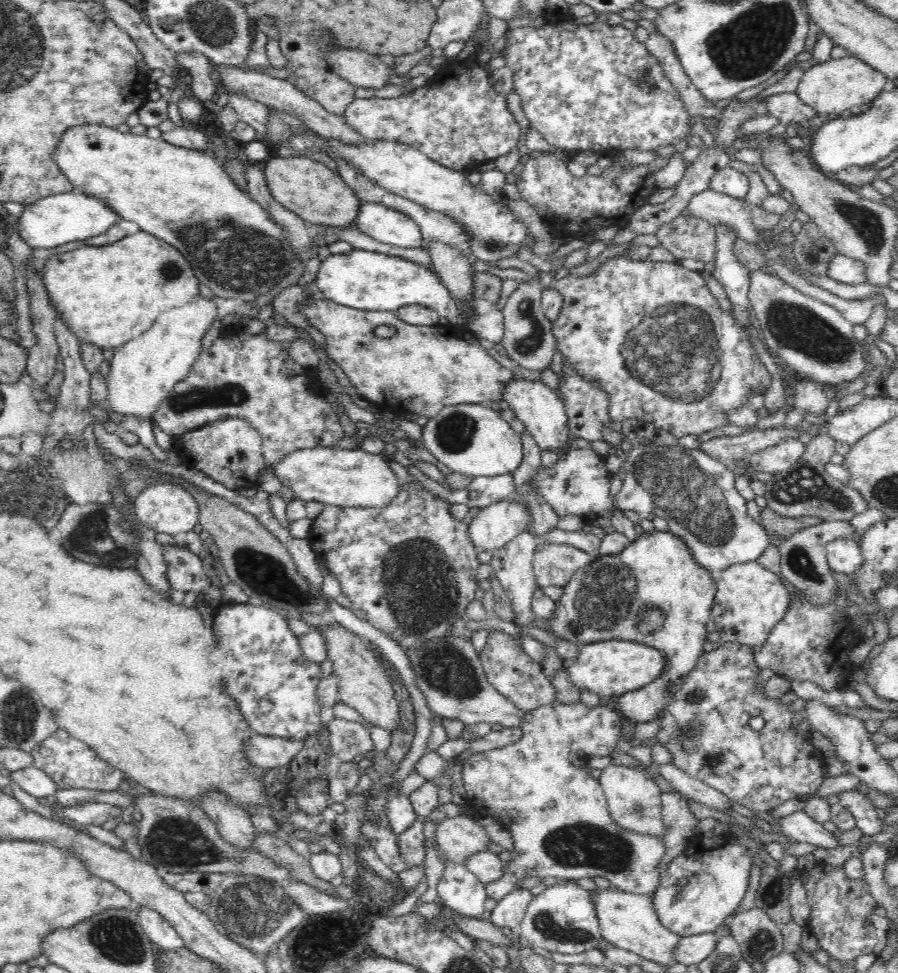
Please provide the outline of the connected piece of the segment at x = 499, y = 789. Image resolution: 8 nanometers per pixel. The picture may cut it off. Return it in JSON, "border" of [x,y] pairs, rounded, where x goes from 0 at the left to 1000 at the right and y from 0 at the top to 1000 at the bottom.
{"border":[[[619,720],[612,725],[608,724],[608,726],[595,729],[591,732],[591,737],[587,736],[584,742],[581,742],[580,750],[581,758],[577,763],[559,769],[551,769],[550,771],[542,772],[541,775],[526,775],[517,781],[514,790],[514,804],[517,806],[517,812],[519,812],[519,816],[517,816],[519,827],[517,828],[523,830],[523,832],[531,832],[535,837],[539,837],[539,839],[548,839],[562,853],[566,853],[570,857],[570,863],[572,863],[572,874],[569,876],[569,882],[571,883],[560,886],[558,899],[551,905],[540,908],[543,923],[550,923],[552,926],[559,925],[563,919],[568,919],[571,915],[577,914],[577,906],[581,906],[584,902],[590,902],[590,900],[599,900],[599,902],[617,900],[621,904],[670,900],[680,910],[688,912],[688,914],[695,917],[726,921],[735,911],[735,902],[737,902],[736,898],[734,898],[734,890],[741,879],[741,869],[737,866],[738,861],[724,859],[723,857],[710,857],[702,853],[695,853],[692,849],[688,849],[680,841],[670,808],[667,806],[666,801],[661,801],[657,797],[657,791],[651,787],[653,779],[645,776],[648,769],[659,769],[659,771],[666,769],[668,773],[683,773],[686,770],[686,764],[694,756],[692,734],[688,730],[679,723],[669,723],[665,727],[655,727],[647,720],[640,724],[627,724]]]}

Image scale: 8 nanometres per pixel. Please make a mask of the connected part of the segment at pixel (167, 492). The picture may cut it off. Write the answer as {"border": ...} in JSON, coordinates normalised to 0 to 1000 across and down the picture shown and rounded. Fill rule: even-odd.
{"border":[[[192,496],[166,498],[149,513],[148,521],[154,536],[183,549],[212,547],[222,536],[222,520],[218,513],[209,504]]]}

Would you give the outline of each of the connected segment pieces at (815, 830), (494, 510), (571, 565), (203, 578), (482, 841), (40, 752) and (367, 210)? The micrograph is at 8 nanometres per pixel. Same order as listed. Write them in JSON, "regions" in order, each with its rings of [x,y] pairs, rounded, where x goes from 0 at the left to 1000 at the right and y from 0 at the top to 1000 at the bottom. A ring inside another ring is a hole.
{"regions":[[[[886,834],[867,843],[869,853],[885,865],[900,865],[911,872],[930,872],[934,868],[933,856],[920,854],[915,846],[909,845],[895,834]]],[[[561,513],[535,523],[522,539],[521,551],[533,566],[549,567],[551,564],[559,563],[562,559],[566,559],[580,547],[592,544],[592,536],[592,527],[586,517],[568,516],[567,513]]],[[[602,556],[594,576],[594,587],[601,603],[627,603],[646,585],[659,577],[640,561]]],[[[209,560],[186,561],[183,563],[185,592],[187,599],[198,613],[207,608],[219,608],[234,600],[234,593],[225,585],[225,575],[209,564]]],[[[519,838],[496,841],[486,848],[486,865],[500,884],[518,888],[523,879],[543,875],[543,855]]],[[[65,749],[56,758],[43,763],[33,773],[37,786],[59,800],[65,811],[91,810],[118,814],[137,813],[140,809],[140,794],[128,790],[111,779],[95,763],[81,758],[73,750]]],[[[405,207],[396,222],[396,232],[421,249],[447,255],[476,255],[465,231],[452,220],[432,212]]]]}

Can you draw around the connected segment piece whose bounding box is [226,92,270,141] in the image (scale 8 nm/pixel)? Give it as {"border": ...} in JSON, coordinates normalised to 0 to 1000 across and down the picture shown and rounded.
{"border":[[[252,95],[254,105],[265,116],[267,124],[274,125],[284,132],[286,142],[295,145],[298,140],[298,123],[301,123],[301,111],[295,107],[278,103],[273,97]]]}

